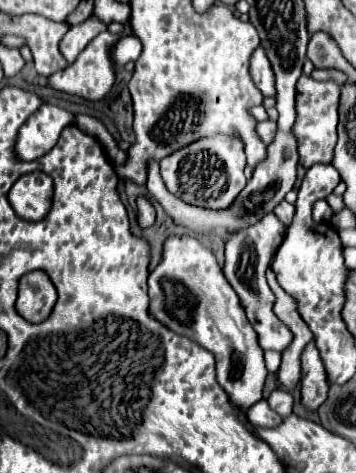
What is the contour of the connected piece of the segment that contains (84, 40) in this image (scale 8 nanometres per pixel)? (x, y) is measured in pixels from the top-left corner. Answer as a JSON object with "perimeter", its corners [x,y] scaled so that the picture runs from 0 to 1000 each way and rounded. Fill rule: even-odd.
{"perimeter":[[[250,36],[244,44],[233,44],[188,66],[188,74],[171,87],[171,112],[183,116],[183,125],[194,133],[205,133],[216,125],[216,116],[239,104],[239,95],[295,61],[301,61],[301,53],[289,53],[267,36]]]}

